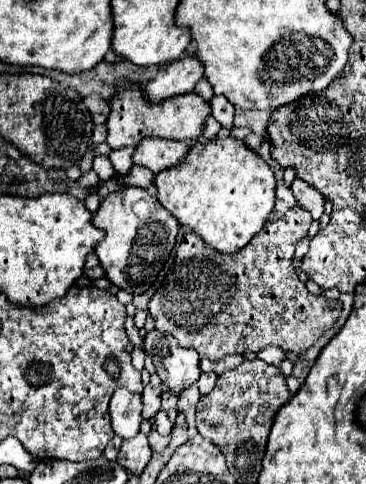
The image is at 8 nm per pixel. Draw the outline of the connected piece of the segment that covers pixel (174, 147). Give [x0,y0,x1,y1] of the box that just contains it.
[133,136,189,174]

